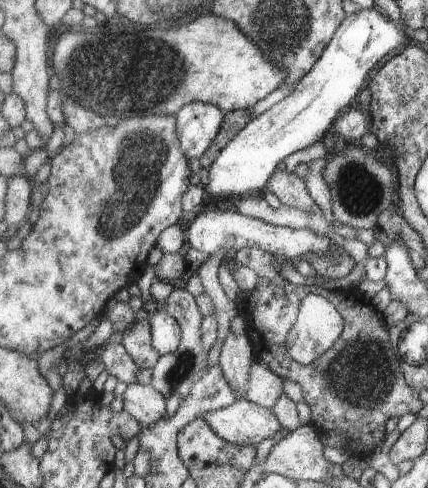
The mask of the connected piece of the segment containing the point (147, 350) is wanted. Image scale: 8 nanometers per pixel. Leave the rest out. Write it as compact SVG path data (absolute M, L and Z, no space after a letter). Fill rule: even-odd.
M148 320L137 321L124 331L121 345L140 369L152 369L161 357L160 353L154 349L153 332Z

